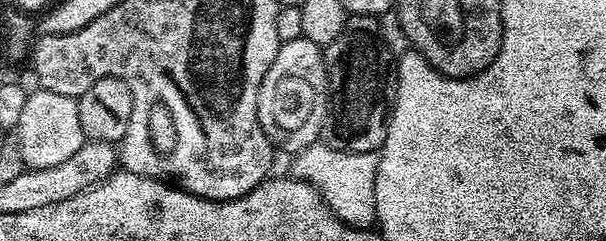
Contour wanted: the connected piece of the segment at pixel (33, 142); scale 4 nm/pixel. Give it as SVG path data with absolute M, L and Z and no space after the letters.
M39 89L34 94L27 96L16 136L27 167L44 169L64 163L64 159L68 159L72 155L76 155L76 151L80 151L84 140L77 100L68 95L56 95L56 91L47 89Z

